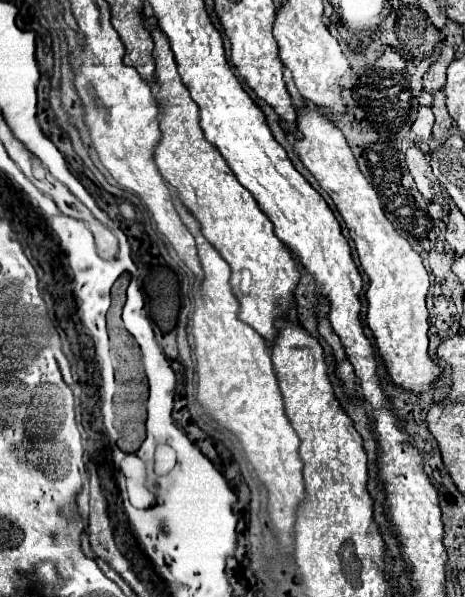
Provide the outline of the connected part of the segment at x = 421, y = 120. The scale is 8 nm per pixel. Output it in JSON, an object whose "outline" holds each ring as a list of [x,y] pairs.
{"outline":[[[419,107],[417,119],[415,119],[411,129],[419,139],[429,139],[431,137],[431,129],[433,129],[433,111],[431,111],[431,107]]]}

